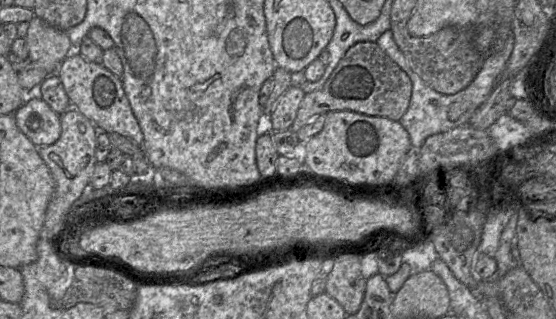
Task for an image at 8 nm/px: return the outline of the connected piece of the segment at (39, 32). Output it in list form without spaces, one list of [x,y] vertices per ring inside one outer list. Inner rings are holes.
[[[37,16],[29,21],[25,38],[28,60],[45,69],[48,75],[56,74],[61,62],[74,51],[65,30],[53,27]]]

